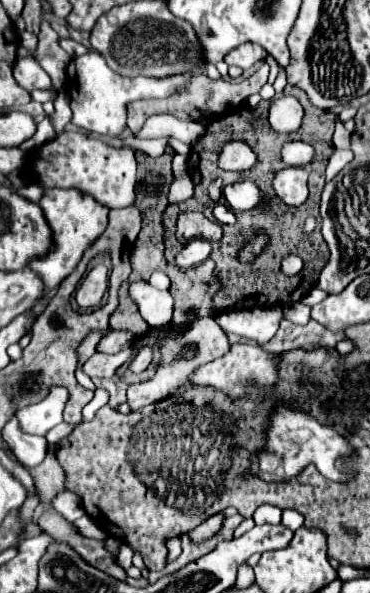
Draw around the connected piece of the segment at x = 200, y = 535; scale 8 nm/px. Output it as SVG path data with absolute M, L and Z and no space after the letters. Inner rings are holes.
M213 515L213 517L209 517L203 525L195 527L193 531L189 531L187 535L189 535L189 539L191 539L193 543L203 543L203 541L211 539L211 537L221 529L221 523L223 523L223 515Z

